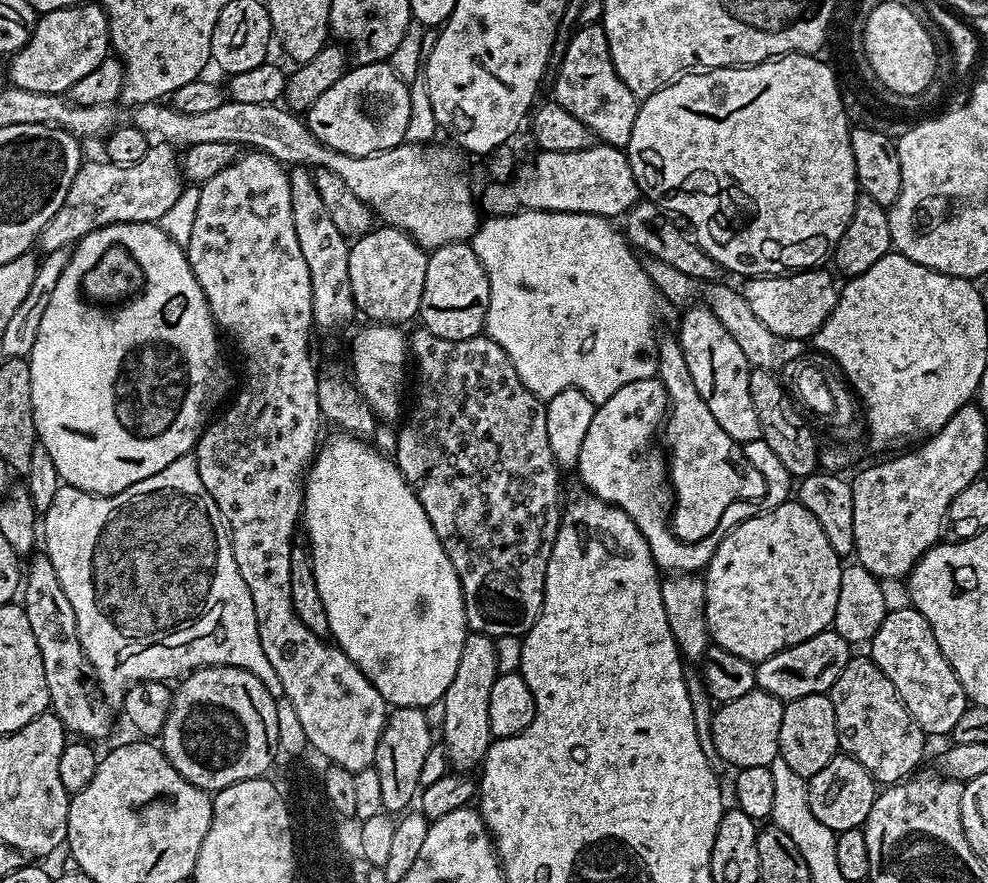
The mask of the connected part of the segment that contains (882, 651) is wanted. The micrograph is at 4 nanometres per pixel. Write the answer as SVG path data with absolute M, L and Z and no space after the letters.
M911 606L906 610L888 612L877 632L873 634L870 648L873 662L878 666L878 670L882 670L882 674L886 674L886 678L890 678L890 682L894 682L894 690L900 695L900 701L904 703L914 722L918 722L920 729L929 737L947 737L954 730L958 718L962 718L962 714L970 706L970 701L950 662L946 662L942 650L938 650L938 642L934 638L934 630L930 630L930 622L926 622L920 611Z

